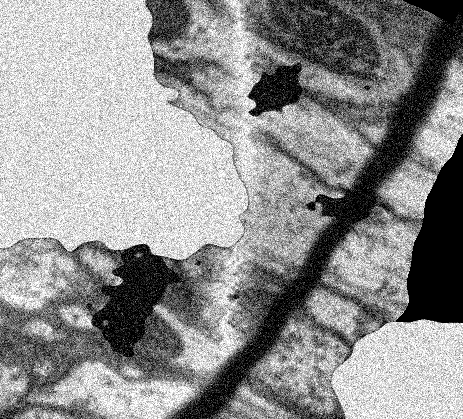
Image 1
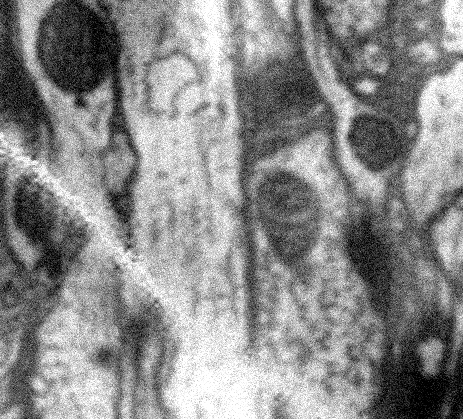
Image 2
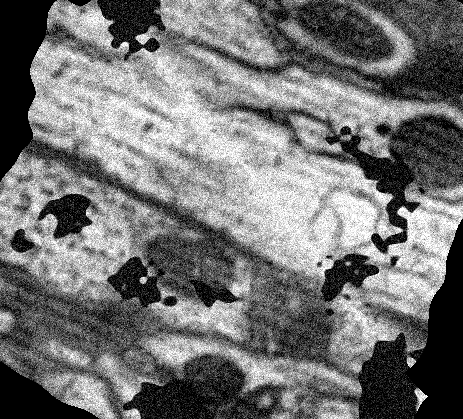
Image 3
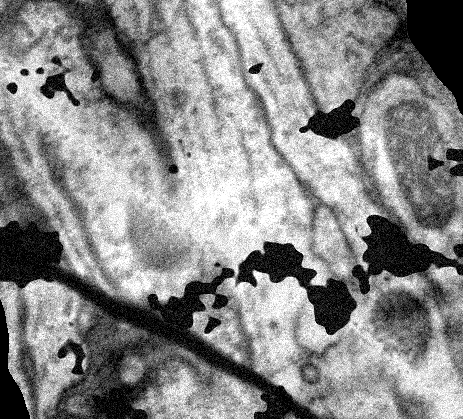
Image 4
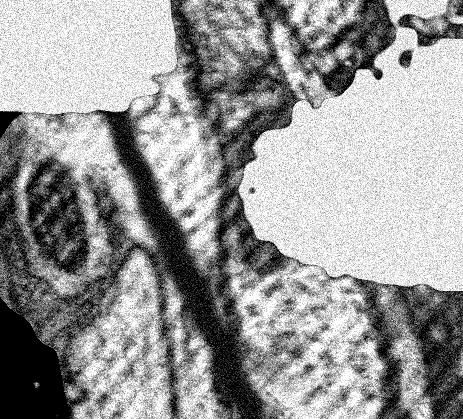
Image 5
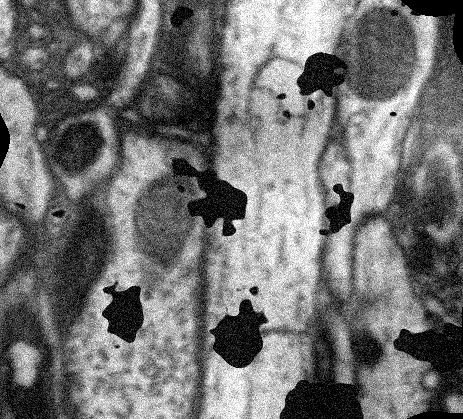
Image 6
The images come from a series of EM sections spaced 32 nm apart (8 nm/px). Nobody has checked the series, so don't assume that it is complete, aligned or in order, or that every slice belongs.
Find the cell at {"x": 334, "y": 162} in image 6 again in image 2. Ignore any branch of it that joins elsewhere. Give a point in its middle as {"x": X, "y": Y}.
{"x": 121, "y": 160}

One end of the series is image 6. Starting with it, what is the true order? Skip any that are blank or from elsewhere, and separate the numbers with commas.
6, 2, 3, 5, 4, 1

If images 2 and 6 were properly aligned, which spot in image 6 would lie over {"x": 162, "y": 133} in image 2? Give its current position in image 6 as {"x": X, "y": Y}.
{"x": 291, "y": 140}

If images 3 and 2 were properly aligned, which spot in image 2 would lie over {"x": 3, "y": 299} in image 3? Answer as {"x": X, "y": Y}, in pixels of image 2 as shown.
{"x": 412, "y": 364}

